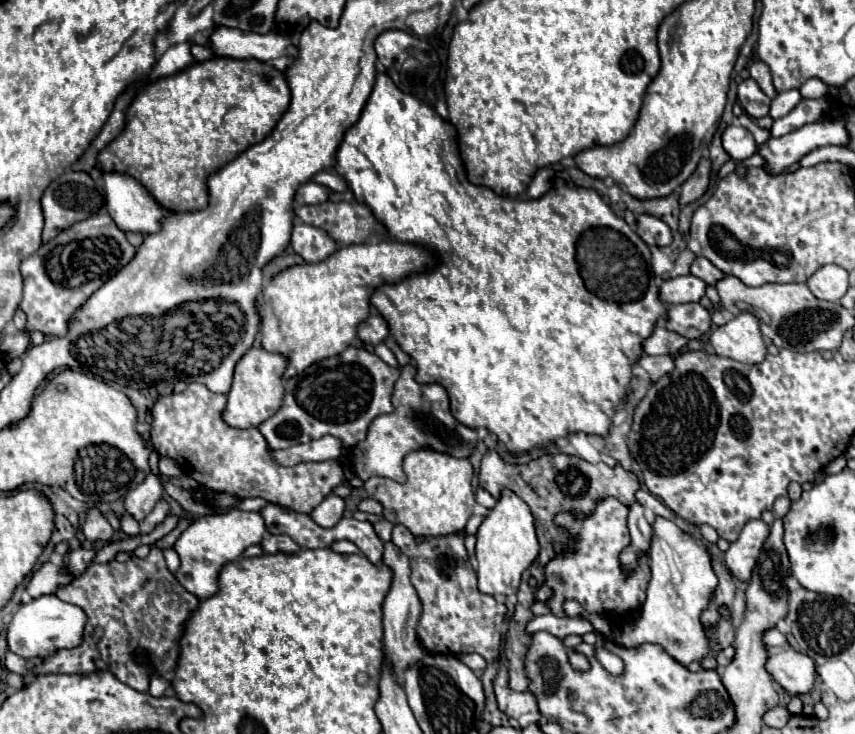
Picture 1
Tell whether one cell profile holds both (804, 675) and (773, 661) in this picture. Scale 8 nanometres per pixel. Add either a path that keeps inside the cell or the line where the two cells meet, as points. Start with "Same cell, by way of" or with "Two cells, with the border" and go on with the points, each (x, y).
Same cell, by way of (789, 666)

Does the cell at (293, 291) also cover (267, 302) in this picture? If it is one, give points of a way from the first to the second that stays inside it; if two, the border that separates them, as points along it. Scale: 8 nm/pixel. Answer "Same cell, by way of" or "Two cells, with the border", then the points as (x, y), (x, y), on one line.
Same cell, by way of (290, 302)

